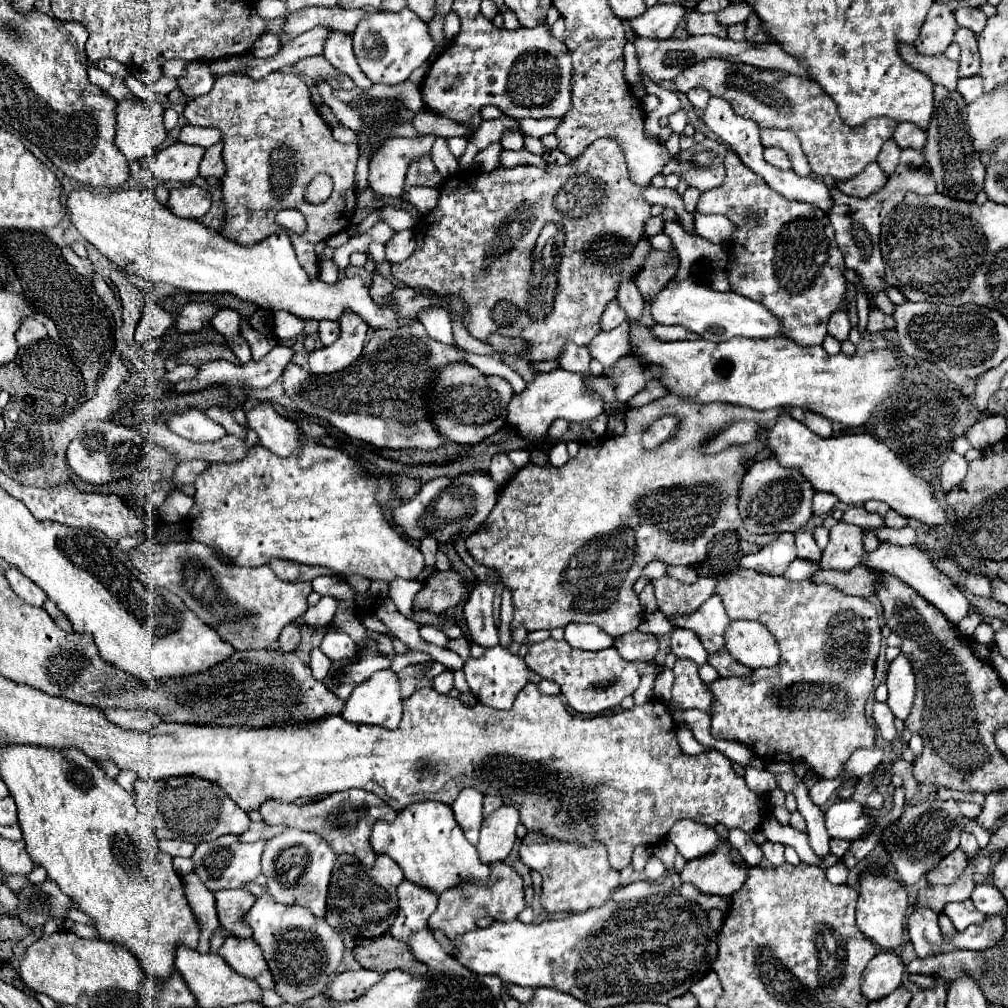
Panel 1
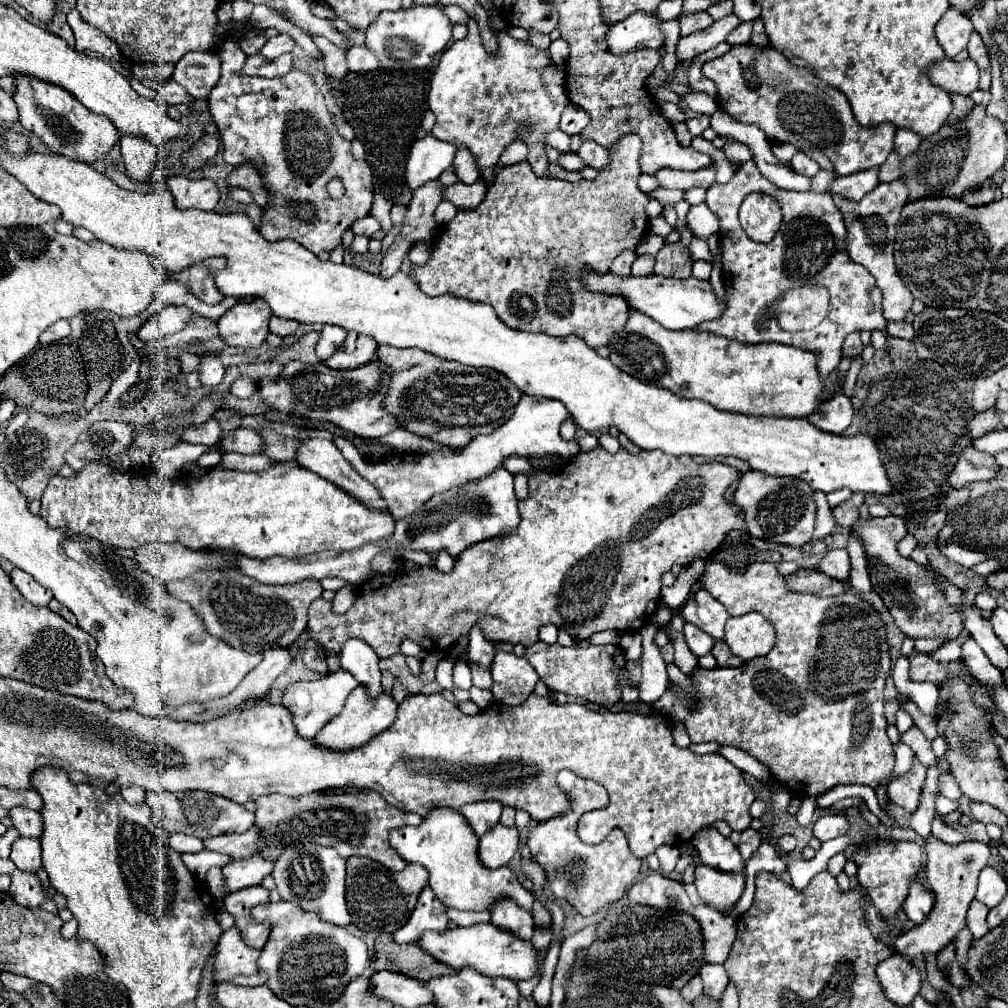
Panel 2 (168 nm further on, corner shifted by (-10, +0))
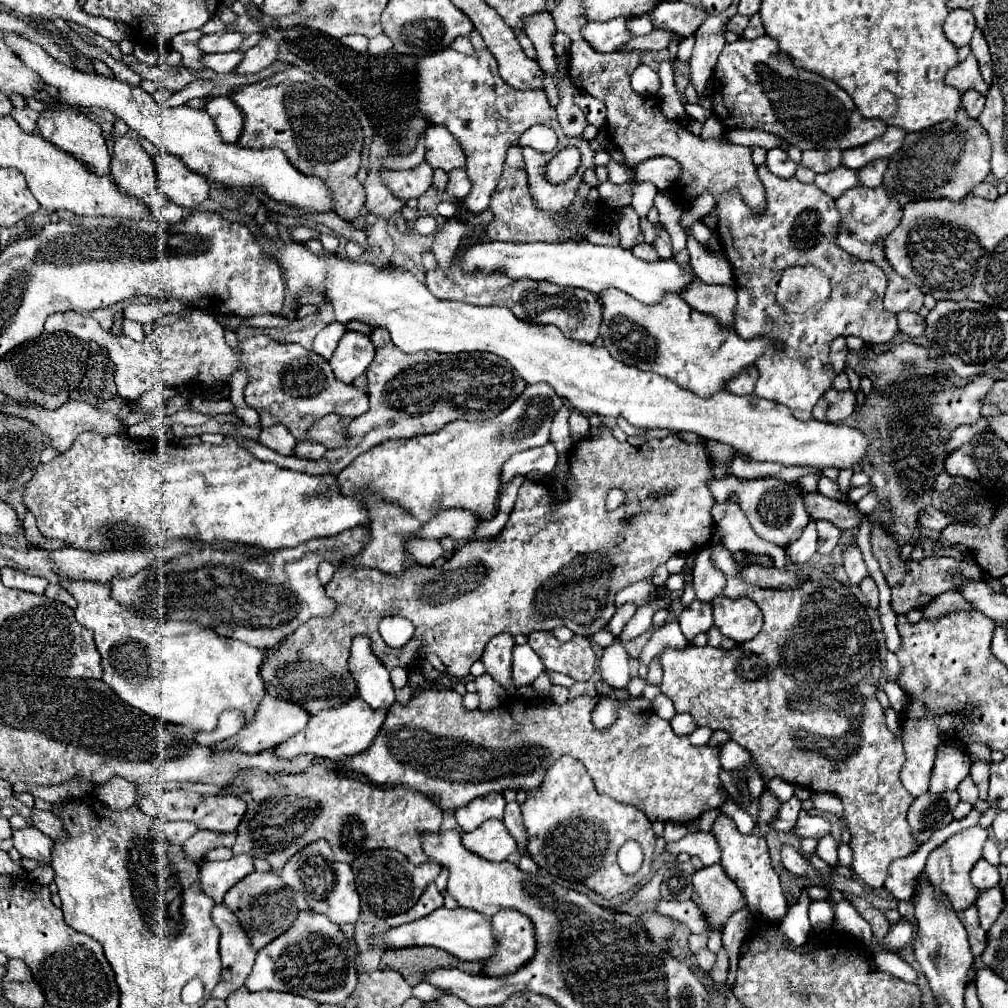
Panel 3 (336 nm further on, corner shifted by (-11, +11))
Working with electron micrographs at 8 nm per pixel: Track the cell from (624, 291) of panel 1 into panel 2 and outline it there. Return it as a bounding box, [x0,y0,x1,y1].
[632,255,654,275]

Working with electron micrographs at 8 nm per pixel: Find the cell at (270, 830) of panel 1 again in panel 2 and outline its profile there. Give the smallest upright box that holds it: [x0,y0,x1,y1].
[204,825,260,859]

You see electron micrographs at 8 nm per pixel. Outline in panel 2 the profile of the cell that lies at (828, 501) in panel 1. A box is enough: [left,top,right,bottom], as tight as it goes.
[802,491,836,557]

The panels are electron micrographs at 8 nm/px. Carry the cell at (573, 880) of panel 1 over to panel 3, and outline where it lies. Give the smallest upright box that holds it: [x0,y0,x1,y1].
[521,756,655,898]

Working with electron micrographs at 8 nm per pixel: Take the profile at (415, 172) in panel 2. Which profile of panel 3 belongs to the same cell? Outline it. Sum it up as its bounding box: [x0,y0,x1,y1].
[425,124,465,172]

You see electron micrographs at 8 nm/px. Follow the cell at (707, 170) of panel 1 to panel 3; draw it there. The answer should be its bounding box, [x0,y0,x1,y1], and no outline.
[635,156,681,190]

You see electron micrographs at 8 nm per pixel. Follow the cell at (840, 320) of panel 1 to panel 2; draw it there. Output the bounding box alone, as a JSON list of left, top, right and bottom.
[842,335,862,357]

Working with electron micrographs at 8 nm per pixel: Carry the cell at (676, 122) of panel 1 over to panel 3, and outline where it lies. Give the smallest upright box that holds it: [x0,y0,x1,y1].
[631,64,660,96]

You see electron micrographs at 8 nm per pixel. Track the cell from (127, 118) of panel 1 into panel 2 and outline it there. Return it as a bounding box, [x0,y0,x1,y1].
[120,139,158,183]

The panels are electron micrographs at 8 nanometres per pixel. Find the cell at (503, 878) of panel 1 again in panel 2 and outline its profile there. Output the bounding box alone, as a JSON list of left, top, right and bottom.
[492,899,534,941]

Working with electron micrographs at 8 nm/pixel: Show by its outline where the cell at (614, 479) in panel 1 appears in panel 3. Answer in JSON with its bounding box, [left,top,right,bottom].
[261,424,715,714]

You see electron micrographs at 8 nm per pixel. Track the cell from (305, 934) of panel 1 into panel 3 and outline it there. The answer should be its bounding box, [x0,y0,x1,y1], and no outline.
[245,910,357,1004]

